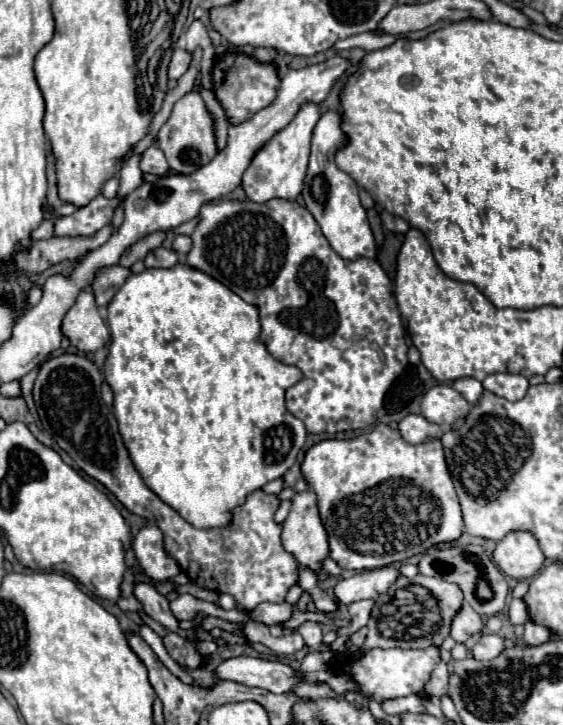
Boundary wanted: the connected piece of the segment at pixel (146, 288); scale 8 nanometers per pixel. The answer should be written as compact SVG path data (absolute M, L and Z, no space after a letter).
M177 264L173 268L159 268L159 270L145 270L141 274L131 274L125 284L119 288L115 298L107 306L107 324L113 336L109 346L109 356L105 360L105 380L113 390L113 414L119 422L119 432L123 442L131 454L135 468L139 470L141 478L149 488L161 496L163 502L173 506L189 524L195 528L227 528L233 520L233 508L241 506L247 500L247 494L263 488L267 482L281 478L295 462L299 450L305 444L307 430L301 420L295 416L287 416L285 408L285 390L301 380L301 372L297 366L287 366L275 360L267 348L259 342L261 322L257 308L247 304L221 282L213 280L211 276L189 268L187 264Z

